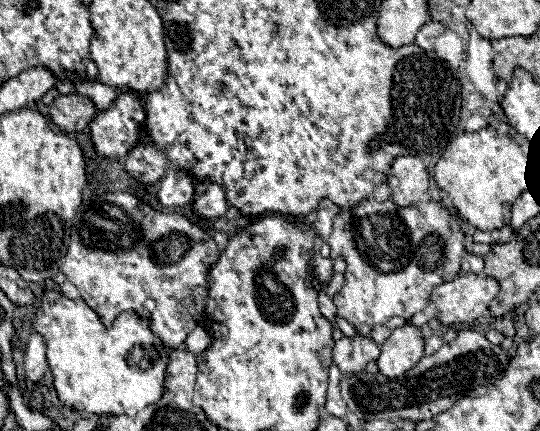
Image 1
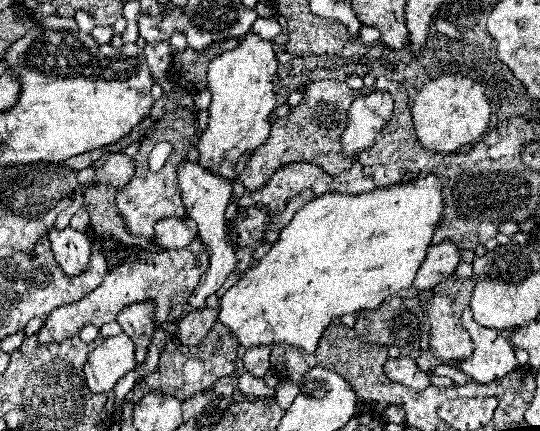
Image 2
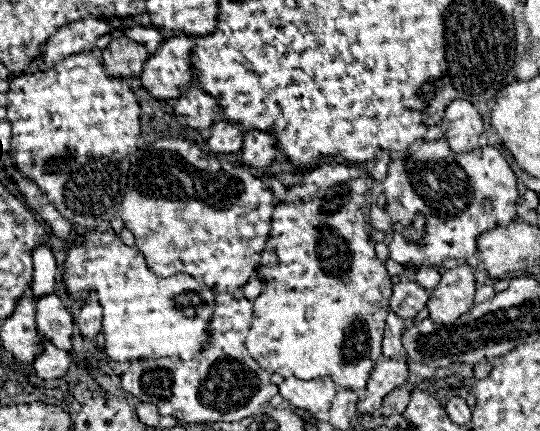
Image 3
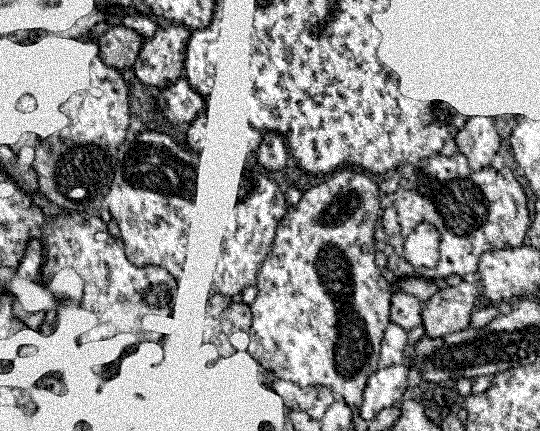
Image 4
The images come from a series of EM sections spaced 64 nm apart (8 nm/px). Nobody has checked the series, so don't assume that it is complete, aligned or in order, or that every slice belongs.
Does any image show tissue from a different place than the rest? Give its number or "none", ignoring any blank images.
2

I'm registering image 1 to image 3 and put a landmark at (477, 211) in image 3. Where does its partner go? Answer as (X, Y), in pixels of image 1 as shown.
(421, 266)

